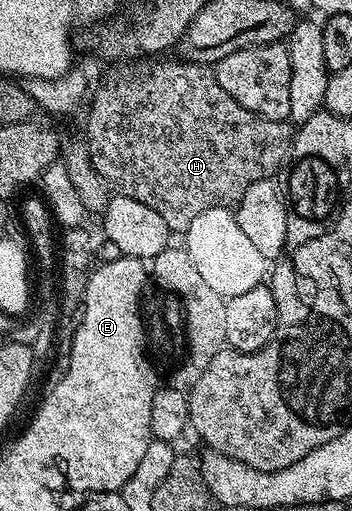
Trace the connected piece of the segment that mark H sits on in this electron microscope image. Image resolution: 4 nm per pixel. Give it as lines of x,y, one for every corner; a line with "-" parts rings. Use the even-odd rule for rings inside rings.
155,57
150,61
131,61
126,65
115,65
107,75
107,80
100,85
90,96
91,108
87,111
87,152
93,161
93,169
102,177
104,183
110,185
118,194
133,197
133,201
141,201
141,205
149,205
149,209
155,210
163,220
165,225
173,233
186,232
188,225
201,213
205,213
214,207
234,208
239,199
253,185
253,181
270,179
276,174
275,170
279,166
282,168
288,162
291,154
291,140
293,138
293,127
290,122
281,119
266,119
249,109
245,105
237,105
221,85
217,85
217,77
214,70
205,63
189,63
182,57
167,59
171,57

